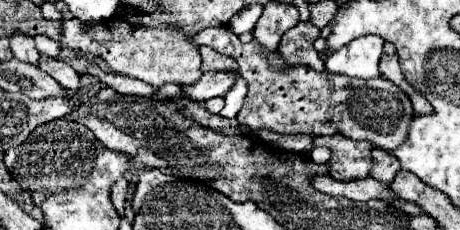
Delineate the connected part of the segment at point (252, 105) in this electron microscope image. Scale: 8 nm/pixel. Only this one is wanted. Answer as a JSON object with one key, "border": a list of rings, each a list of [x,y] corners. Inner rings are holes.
{"border":[[[207,28],[195,40],[239,62],[239,74],[245,78],[249,92],[237,120],[251,130],[267,128],[279,134],[309,136],[343,134],[351,140],[369,140],[373,148],[387,152],[407,138],[407,128],[413,120],[411,100],[383,76],[363,80],[327,70],[315,72],[307,66],[289,66],[277,50],[271,52],[255,40],[243,44],[229,28]]]}

